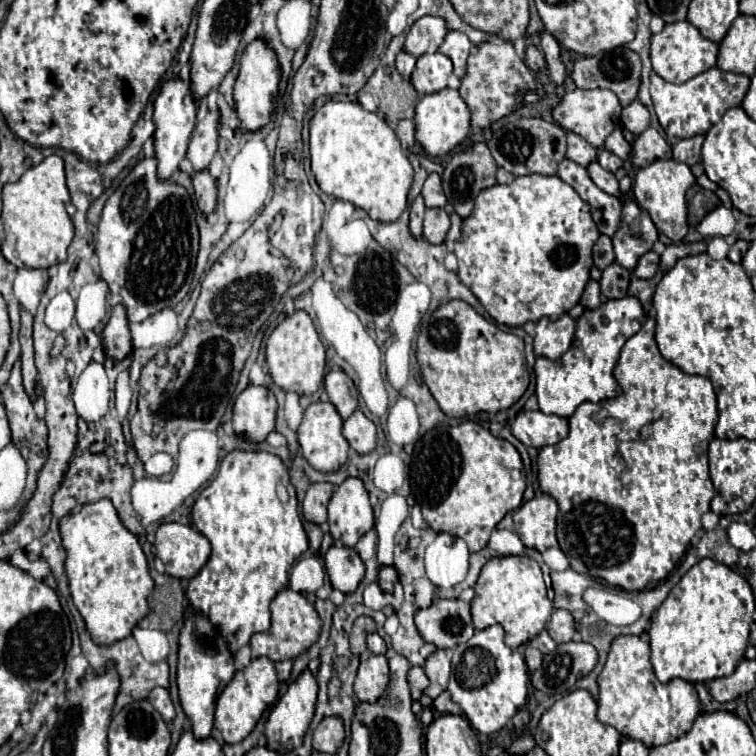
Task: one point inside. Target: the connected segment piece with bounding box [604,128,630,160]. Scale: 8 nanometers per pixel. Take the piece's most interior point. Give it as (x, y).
(616, 144)

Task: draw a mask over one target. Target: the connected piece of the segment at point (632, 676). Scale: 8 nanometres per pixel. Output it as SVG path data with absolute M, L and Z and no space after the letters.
M618 636L614 638L606 664L602 668L602 672L598 674L598 720L602 724L614 726L620 734L634 738L634 740L642 740L648 748L652 746L660 746L660 744L668 744L676 738L680 738L682 734L686 734L696 716L700 714L700 698L698 692L694 688L694 684L682 680L682 678L674 678L666 684L658 682L658 678L652 672L652 664L650 664L650 646L644 638L640 636Z

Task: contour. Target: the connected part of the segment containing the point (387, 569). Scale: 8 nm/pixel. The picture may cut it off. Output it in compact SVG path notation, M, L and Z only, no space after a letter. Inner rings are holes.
M380 566L380 574L378 574L378 584L382 588L382 592L392 592L394 584L398 580L398 572L394 566Z

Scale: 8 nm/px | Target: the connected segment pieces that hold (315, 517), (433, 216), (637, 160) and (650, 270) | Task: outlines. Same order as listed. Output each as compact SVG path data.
M330 482L310 484L310 488L304 496L304 502L302 502L304 518L314 524L326 522L326 506L328 506L332 492L334 492L334 484L330 484Z
M428 208L424 216L424 232L422 236L430 244L442 244L446 240L446 232L450 228L450 218L444 208Z
M648 128L640 136L636 136L632 146L632 162L636 168L646 168L646 164L652 164L654 160L670 160L672 150L668 142L654 130Z
M650 250L650 252L646 252L646 256L642 256L642 260L638 260L638 264L636 264L636 268L632 272L634 272L634 276L644 278L644 280L652 278L656 274L656 270L658 270L658 262L660 262L660 256Z

